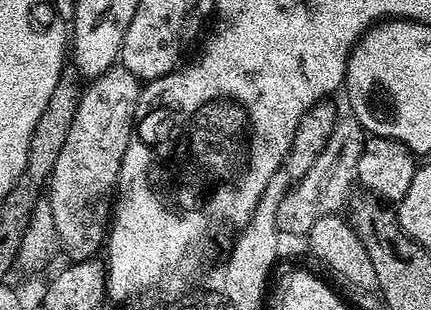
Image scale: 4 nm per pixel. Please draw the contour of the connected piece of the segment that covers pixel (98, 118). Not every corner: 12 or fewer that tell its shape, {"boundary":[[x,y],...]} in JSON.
{"boundary":[[117,64],[76,104],[46,183],[72,262],[105,245],[140,79]]}

